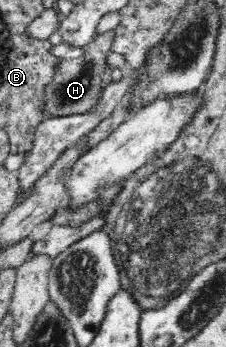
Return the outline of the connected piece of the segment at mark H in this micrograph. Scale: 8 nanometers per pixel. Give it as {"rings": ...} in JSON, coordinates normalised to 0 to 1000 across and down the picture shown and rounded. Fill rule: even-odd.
{"rings":[[[504,84],[425,98],[372,135],[363,164],[265,173],[239,233],[199,251],[199,294],[177,311],[195,340],[385,326],[425,305],[442,291],[451,259],[469,248],[447,225],[478,205],[469,161],[496,144],[504,110],[513,110]]]}

